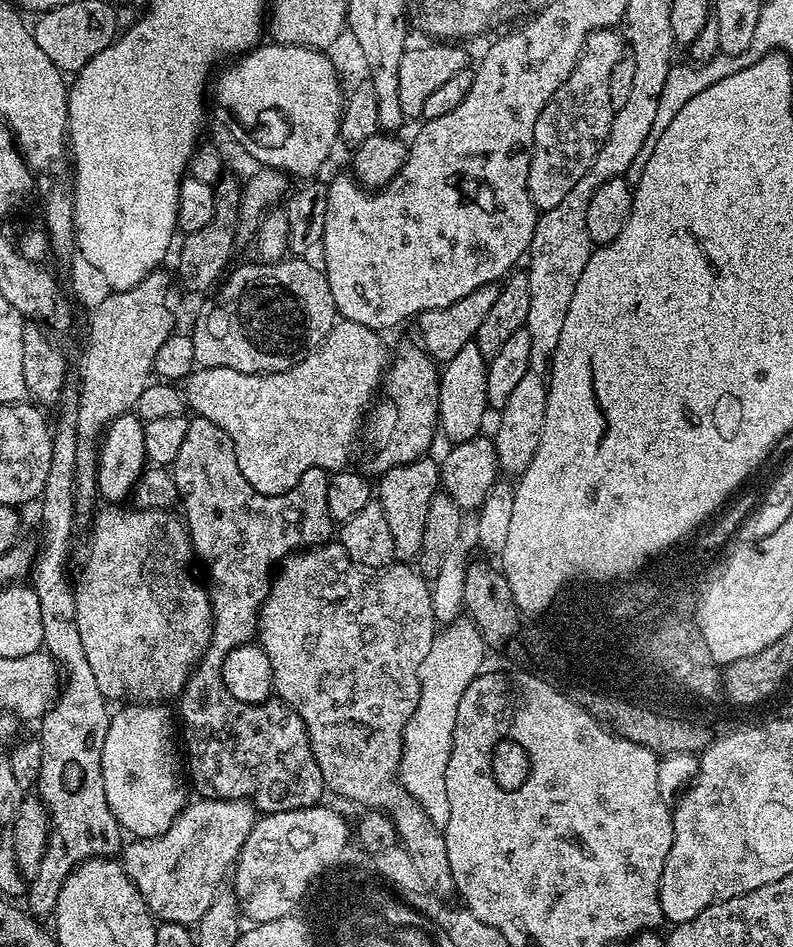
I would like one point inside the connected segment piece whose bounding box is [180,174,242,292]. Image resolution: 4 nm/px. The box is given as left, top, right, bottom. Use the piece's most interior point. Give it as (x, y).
(204, 253)

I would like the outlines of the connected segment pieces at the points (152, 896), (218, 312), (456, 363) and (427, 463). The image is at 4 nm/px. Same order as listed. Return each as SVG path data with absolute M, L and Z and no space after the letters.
M194 800L180 811L166 834L153 840L136 838L122 848L124 873L136 883L149 912L160 922L199 925L227 881L224 879L235 869L238 854L258 819L256 808L246 800Z
M285 258L274 264L255 262L233 267L219 285L216 301L190 329L197 365L239 372L281 372L313 352L332 330L338 313L327 276L308 262Z
M475 342L462 346L454 358L443 365L440 372L440 393L438 394L438 410L440 423L438 425L442 436L452 444L461 444L470 438L481 435L484 415L490 412L486 398L486 374L488 361L482 350L478 350Z
M421 458L391 468L378 480L378 503L386 514L390 535L394 538L394 554L400 562L412 562L422 550L422 533L426 531L426 514L430 510L430 498L440 488L440 465L432 458Z

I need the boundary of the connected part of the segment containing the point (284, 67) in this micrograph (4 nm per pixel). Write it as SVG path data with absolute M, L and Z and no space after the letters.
M264 42L251 52L233 59L227 65L229 68L220 77L215 77L214 92L216 88L216 108L220 111L220 120L232 131L233 138L244 147L245 154L257 160L257 165L275 168L292 178L312 178L327 162L332 147L337 147L346 92L345 89L340 89L336 68L328 56L331 55L318 48Z

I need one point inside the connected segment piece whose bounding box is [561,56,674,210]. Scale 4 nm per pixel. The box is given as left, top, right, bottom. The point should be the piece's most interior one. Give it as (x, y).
(632, 122)

